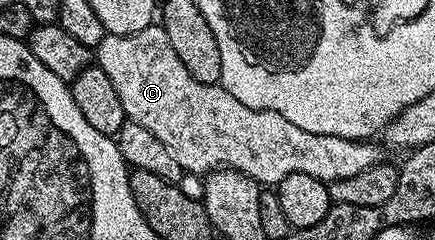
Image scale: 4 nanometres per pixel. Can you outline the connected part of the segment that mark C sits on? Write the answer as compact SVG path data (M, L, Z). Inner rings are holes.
M151 25L130 35L106 34L105 40L95 48L95 63L103 69L103 73L107 73L107 77L111 77L111 85L115 85L119 101L123 101L126 116L132 122L143 125L143 129L155 133L155 137L167 145L167 153L179 161L182 172L204 177L219 167L230 167L262 185L275 185L283 181L283 177L291 177L291 173L307 173L331 184L343 181L343 177L355 177L363 173L363 169L371 169L371 165L383 162L376 142L307 133L307 129L291 125L291 121L279 113L260 111L243 105L243 101L235 101L235 97L231 97L231 93L218 84L195 81L195 77L187 73L183 61L179 61L175 49L171 49L171 41L160 25Z

